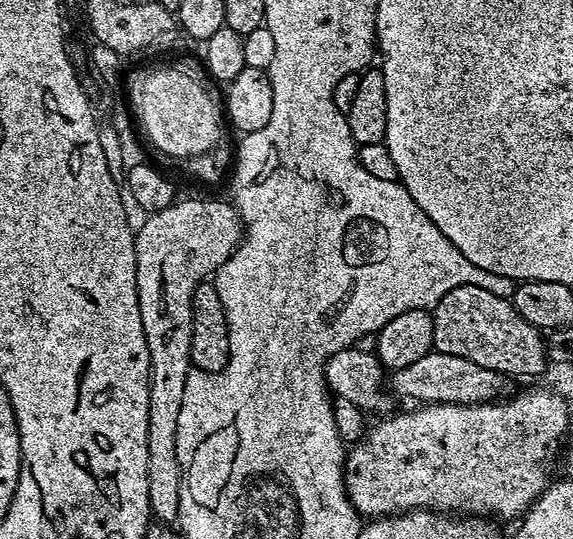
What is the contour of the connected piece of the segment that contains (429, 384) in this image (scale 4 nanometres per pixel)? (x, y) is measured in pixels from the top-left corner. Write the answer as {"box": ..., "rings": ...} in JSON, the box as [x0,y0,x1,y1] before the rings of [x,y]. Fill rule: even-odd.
{"box":[389,350,508,404],"rings":[[[431,350],[418,361],[390,374],[389,387],[401,397],[413,399],[415,403],[477,404],[494,402],[506,394],[508,378],[495,370],[485,369],[468,361],[465,357]]]}

